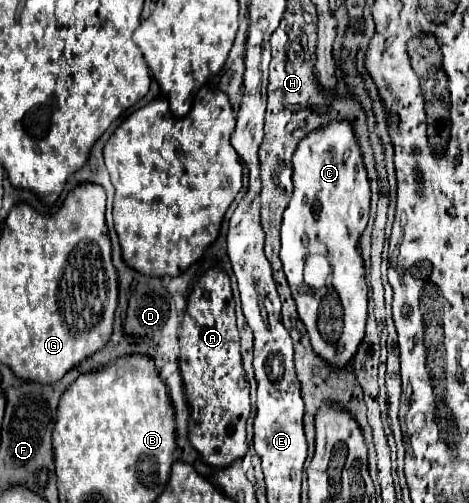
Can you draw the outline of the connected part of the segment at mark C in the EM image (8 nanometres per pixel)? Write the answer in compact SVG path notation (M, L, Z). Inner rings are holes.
M330 122L326 128L316 130L310 136L306 136L298 144L292 162L294 162L294 194L290 198L290 204L284 210L280 258L282 258L284 272L286 272L290 290L292 290L292 298L298 306L300 320L308 330L314 352L322 360L326 360L332 368L346 370L366 332L368 288L364 282L364 264L362 264L358 242L368 224L370 182L368 182L366 168L362 164L362 152L360 152L360 146L356 142L350 122ZM308 254L322 254L330 262L332 272L324 280L324 284L318 288L306 286L304 282L304 266L306 266Z

